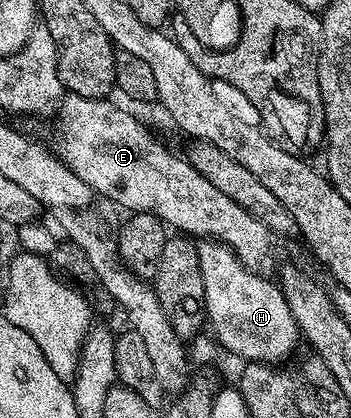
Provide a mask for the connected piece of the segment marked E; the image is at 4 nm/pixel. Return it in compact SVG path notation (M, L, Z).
M72 94L66 96L61 107L63 120L59 123L59 147L57 146L57 154L64 165L73 173L77 173L77 177L81 177L85 185L112 199L116 207L124 212L149 211L176 232L224 243L234 251L235 256L247 266L249 271L260 273L271 273L273 269L275 271L277 239L272 231L236 201L221 193L221 190L207 181L182 154L174 155L161 144L155 143L154 137L147 135L146 129L129 112L122 111L117 104L111 102L110 98L86 99Z

